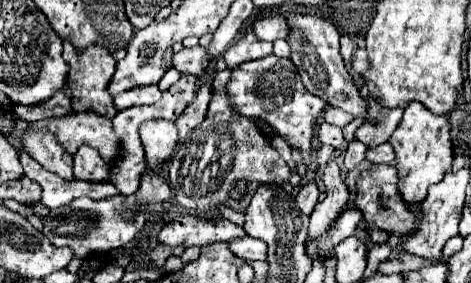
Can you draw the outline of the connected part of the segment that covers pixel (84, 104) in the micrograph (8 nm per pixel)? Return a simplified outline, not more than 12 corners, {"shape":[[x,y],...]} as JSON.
{"shape":[[64,40],[74,112],[114,118],[116,60],[100,44]]}

